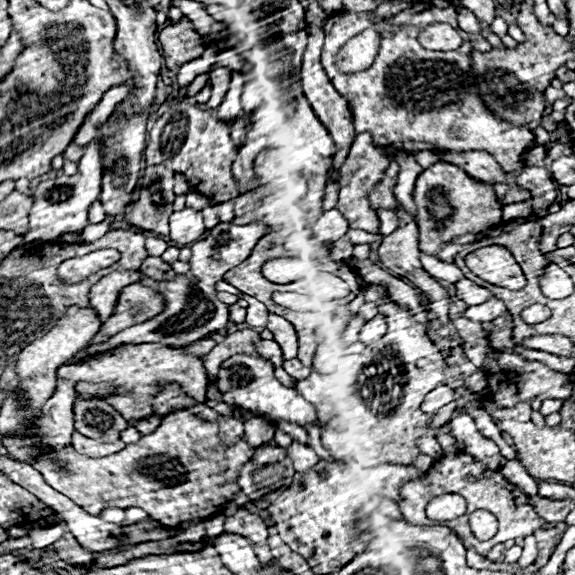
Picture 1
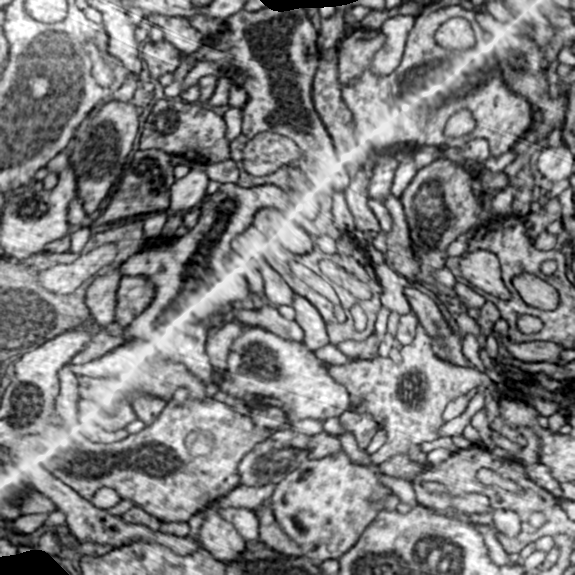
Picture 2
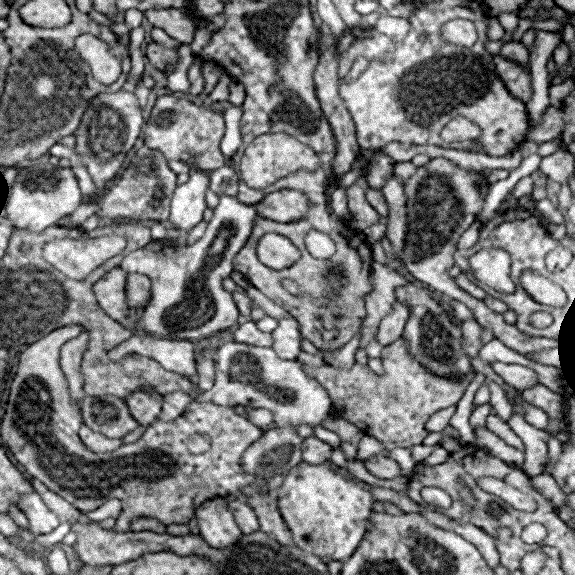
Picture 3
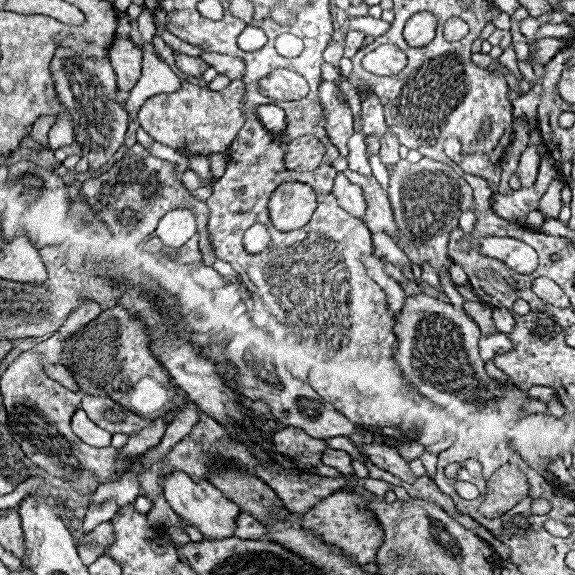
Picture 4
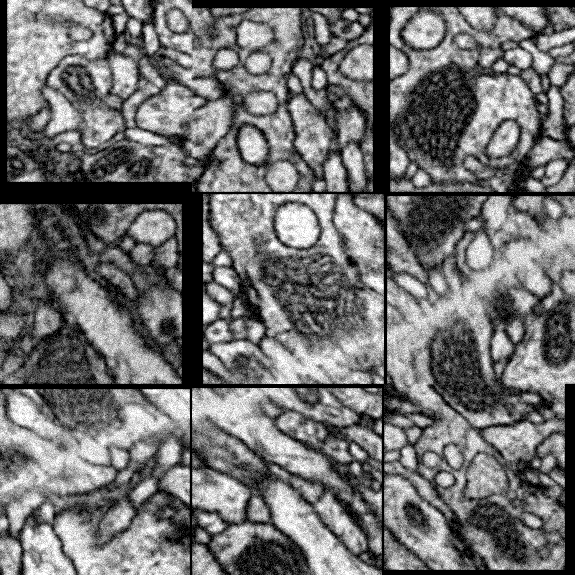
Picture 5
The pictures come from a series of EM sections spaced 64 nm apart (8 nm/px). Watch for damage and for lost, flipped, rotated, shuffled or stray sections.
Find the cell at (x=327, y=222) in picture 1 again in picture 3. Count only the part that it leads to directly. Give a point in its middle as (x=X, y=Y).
(x=339, y=198)

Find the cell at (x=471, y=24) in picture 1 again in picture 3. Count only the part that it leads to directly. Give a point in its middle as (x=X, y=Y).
(x=495, y=32)

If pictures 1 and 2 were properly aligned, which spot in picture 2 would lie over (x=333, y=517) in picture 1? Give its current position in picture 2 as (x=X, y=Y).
(x=338, y=500)

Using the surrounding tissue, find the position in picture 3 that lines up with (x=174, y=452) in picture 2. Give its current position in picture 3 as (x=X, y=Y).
(x=174, y=454)

